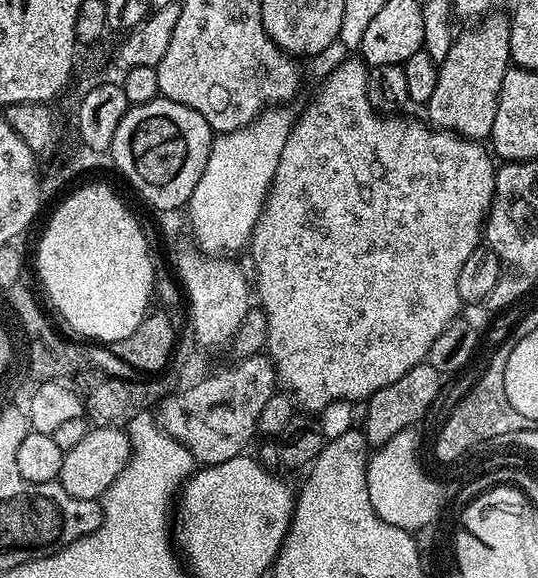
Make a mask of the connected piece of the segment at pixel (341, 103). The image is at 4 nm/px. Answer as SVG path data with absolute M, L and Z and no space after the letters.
M354 59L341 61L328 74L315 101L303 113L298 113L287 135L285 150L281 150L277 174L271 183L271 191L267 193L267 203L259 215L249 245L251 260L255 263L256 276L253 276L253 280L257 285L257 300L267 316L266 355L271 357L271 363L275 366L278 383L282 387L284 384L283 388L294 397L294 403L307 414L315 414L311 412L319 412L338 400L366 401L377 390L397 382L401 374L409 374L413 366L428 359L433 342L460 315L458 275L475 248L480 247L487 213L491 210L491 200L495 196L497 164L492 153L480 141L436 128L422 119L406 120L403 114L376 112L367 93L368 65L362 59Z

